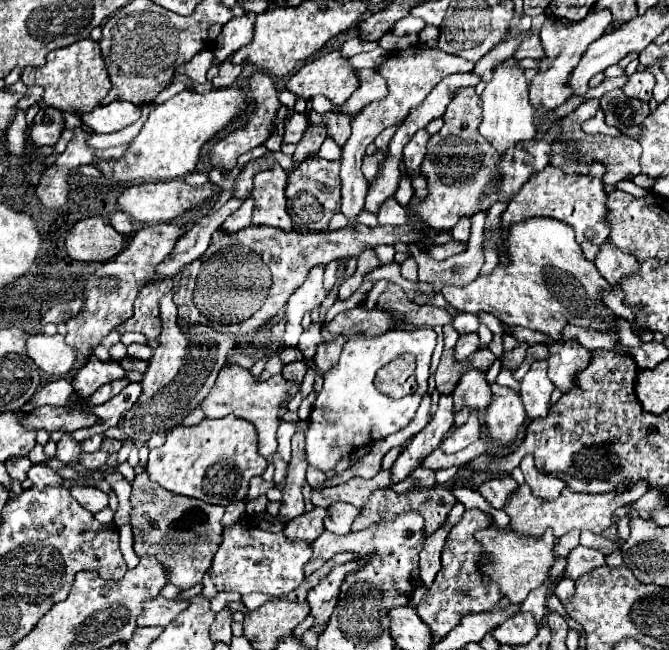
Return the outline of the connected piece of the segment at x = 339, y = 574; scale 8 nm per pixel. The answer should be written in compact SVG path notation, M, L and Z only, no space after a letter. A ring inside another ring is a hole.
M352 559L350 563L344 565L336 565L316 587L312 587L308 591L308 603L310 603L310 615L316 617L316 625L326 623L338 603L338 593L340 593L340 585L342 581L350 575L360 571L364 565L368 563L368 559Z

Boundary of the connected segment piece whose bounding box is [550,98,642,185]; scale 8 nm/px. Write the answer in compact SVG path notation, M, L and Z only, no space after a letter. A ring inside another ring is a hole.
M597 98L584 101L576 111L572 111L568 117L564 117L562 121L562 135L552 143L552 157L550 157L550 165L572 173L572 175L588 175L588 167L596 161L600 161L606 167L606 173L602 177L604 185L616 185L622 179L628 179L628 175L638 175L640 173L640 143L636 139L630 139L626 135L618 135L618 137L608 137L608 135L586 135L582 131L582 121L592 119L596 115L596 111L600 109L600 102Z

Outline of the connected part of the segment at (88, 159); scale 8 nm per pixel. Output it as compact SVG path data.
M76 129L74 139L70 141L68 149L62 155L58 155L56 165L66 167L66 169L74 169L74 167L94 163L94 153L86 147L88 137L90 137L88 133L84 133L82 129Z

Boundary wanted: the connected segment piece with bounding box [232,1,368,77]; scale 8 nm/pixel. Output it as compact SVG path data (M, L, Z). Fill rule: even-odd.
M302 1L298 7L266 11L258 15L254 21L252 43L236 51L236 55L232 55L232 63L256 65L270 75L286 77L304 59L308 59L312 53L322 49L330 37L352 27L366 13L366 9L368 9L368 3L364 1L348 1L348 5L342 5L336 1ZM322 5L326 5L326 9L322 9Z

